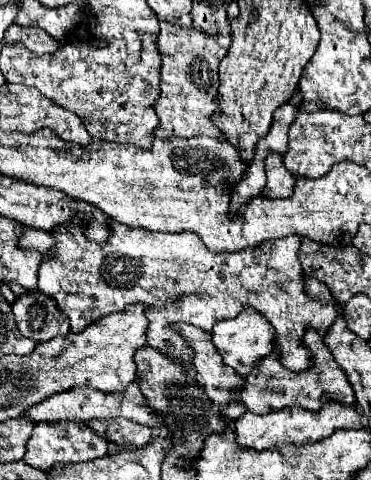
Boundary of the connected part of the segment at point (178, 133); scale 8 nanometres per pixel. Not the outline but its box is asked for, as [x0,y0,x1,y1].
[154,24,226,138]

